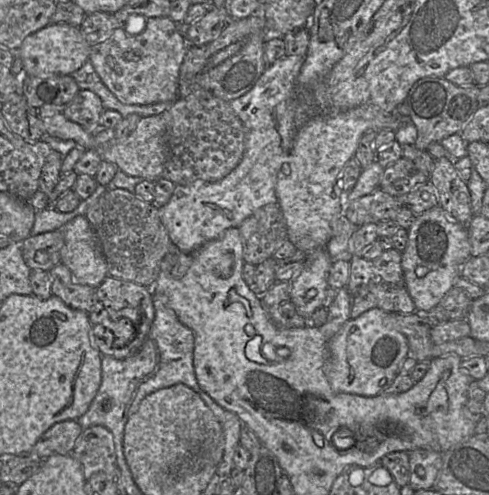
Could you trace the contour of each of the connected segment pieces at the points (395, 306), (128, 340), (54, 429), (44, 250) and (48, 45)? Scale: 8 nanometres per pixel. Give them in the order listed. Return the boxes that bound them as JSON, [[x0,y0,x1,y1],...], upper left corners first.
[[346,248,416,320],[88,275,154,360],[28,420,82,459],[20,229,64,272],[14,23,91,76]]

